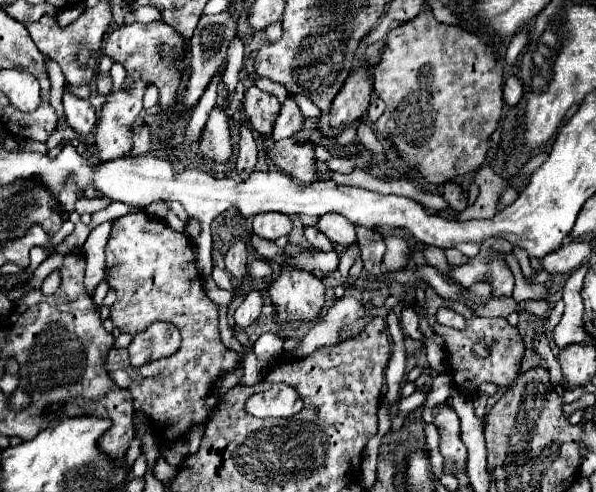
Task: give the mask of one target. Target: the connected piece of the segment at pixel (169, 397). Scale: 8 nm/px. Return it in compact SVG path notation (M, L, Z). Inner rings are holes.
M144 212L126 214L114 222L106 246L106 268L108 286L116 288L118 302L112 304L110 318L121 332L132 336L156 320L172 322L182 332L182 348L178 354L148 362L140 368L130 366L126 350L110 348L104 366L120 388L132 392L134 408L158 422L166 434L162 438L174 442L186 436L192 424L206 422L218 410L218 406L208 408L206 398L214 382L238 366L240 356L220 342L218 306L202 288L190 240L182 232L168 228L162 220Z

